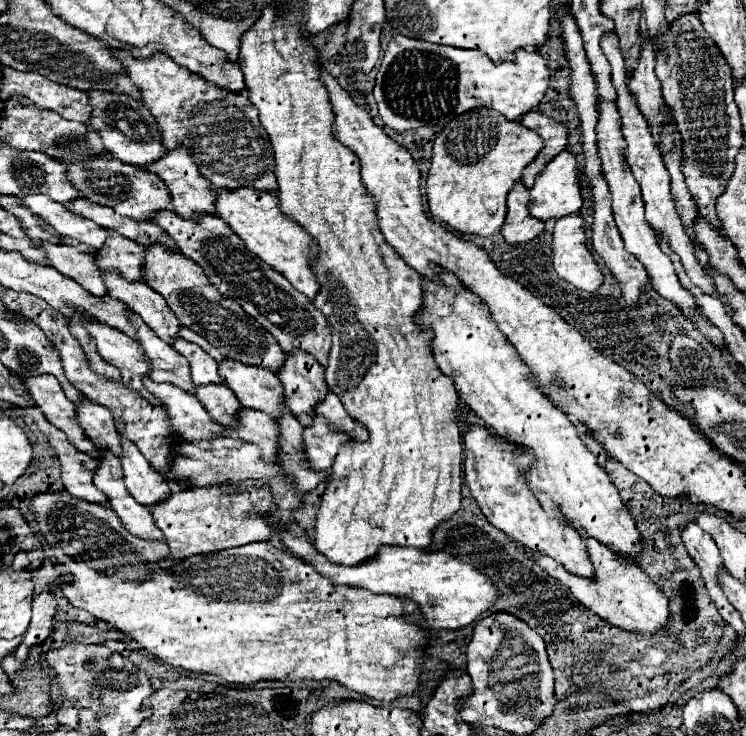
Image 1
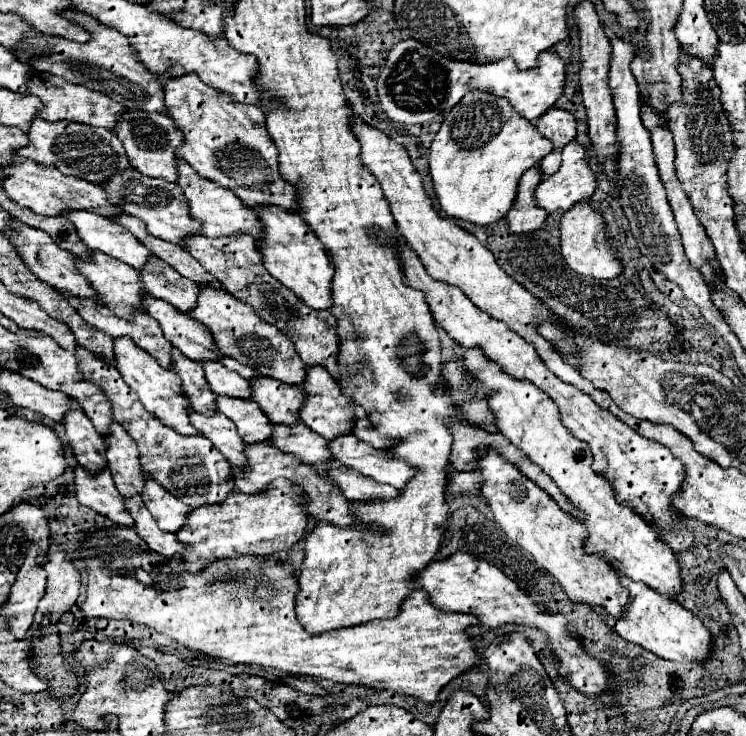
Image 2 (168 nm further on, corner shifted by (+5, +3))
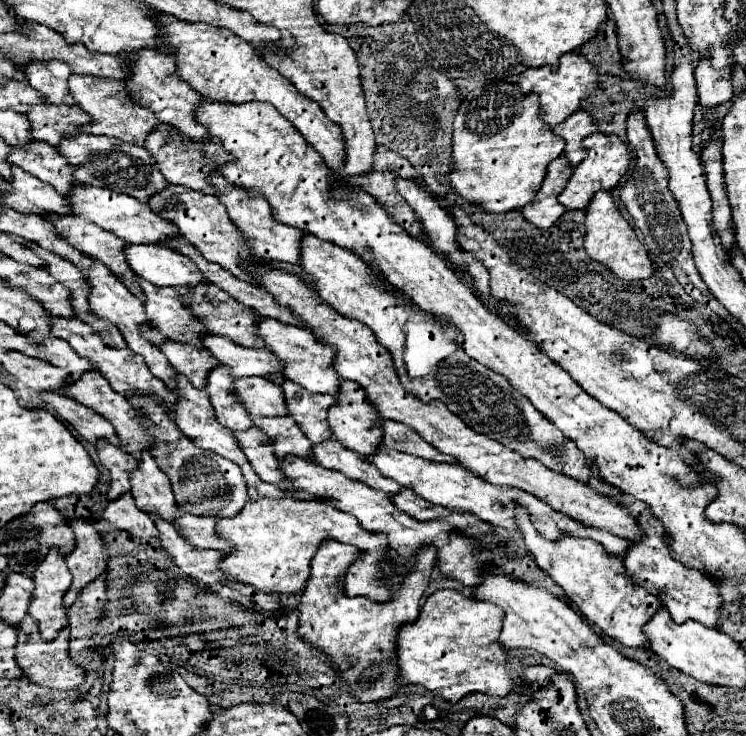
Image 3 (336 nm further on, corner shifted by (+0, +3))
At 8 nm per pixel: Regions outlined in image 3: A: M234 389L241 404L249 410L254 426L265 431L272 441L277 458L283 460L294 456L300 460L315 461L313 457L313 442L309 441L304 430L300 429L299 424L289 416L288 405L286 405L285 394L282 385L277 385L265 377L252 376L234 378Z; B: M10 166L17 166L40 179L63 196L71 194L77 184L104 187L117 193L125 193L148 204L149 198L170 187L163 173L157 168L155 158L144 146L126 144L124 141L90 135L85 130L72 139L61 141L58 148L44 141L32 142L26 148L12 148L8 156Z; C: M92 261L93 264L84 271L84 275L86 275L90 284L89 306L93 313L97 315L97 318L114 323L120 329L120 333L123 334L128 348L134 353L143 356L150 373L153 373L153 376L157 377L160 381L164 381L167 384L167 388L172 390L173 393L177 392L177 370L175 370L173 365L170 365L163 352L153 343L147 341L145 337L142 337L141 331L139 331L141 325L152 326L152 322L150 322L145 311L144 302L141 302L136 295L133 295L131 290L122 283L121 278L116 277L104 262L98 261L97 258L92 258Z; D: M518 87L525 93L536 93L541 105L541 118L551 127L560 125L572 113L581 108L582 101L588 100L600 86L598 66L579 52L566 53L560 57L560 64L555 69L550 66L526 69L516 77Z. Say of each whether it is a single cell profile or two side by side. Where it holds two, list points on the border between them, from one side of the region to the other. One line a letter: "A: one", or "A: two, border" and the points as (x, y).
A: two, border (288, 416), (270, 416), (253, 417)
B: two, border (58, 148), (58, 152), (75, 169), (73, 176), (78, 183)
C: one
D: one

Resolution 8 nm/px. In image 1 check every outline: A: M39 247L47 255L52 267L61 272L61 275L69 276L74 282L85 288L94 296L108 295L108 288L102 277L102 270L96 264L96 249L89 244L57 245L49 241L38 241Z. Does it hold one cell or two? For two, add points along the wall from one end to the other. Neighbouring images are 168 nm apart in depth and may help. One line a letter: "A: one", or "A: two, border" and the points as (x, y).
A: one

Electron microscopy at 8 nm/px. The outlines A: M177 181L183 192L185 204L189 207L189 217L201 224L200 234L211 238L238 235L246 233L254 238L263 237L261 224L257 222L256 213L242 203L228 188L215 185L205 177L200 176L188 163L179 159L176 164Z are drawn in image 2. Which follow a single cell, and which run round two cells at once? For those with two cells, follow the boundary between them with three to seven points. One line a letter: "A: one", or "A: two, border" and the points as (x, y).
A: one

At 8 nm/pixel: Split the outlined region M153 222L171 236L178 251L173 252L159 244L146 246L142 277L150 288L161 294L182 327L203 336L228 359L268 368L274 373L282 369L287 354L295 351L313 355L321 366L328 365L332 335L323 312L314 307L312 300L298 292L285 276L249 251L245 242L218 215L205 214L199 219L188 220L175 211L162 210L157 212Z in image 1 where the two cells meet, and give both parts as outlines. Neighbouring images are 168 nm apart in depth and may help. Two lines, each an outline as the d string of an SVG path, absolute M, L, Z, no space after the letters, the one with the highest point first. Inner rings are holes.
M162 210L157 212L153 222L171 236L180 253L188 256L195 264L201 266L209 282L216 286L221 294L225 295L225 297L234 298L249 316L257 320L262 328L266 328L266 331L269 331L270 335L277 339L277 343L281 345L281 349L286 354L303 351L313 355L321 366L326 367L328 365L329 353L332 347L332 335L329 323L327 323L323 312L314 307L312 300L309 300L302 292L298 292L287 281L285 276L273 270L259 256L249 251L245 242L218 215L205 214L200 216L199 219L188 220L186 217L178 216L175 211Z
M159 244L146 246L145 258L146 262L142 267L144 282L161 294L182 327L203 336L228 359L249 366L268 368L274 373L282 369L287 354L281 349L277 339L249 316L234 298L221 294L217 287L209 282L200 265L180 251L173 252Z

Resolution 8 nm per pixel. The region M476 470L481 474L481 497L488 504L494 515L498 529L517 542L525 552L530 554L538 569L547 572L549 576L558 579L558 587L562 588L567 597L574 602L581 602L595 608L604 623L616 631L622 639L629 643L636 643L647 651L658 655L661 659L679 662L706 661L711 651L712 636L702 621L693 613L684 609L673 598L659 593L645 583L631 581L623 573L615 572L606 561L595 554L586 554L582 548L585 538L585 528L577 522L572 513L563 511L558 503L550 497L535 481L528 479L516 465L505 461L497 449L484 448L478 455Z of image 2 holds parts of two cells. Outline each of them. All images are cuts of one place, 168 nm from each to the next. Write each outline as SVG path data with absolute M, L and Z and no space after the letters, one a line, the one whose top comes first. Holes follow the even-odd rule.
M484 448L478 455L476 470L481 474L481 497L494 515L498 529L517 542L530 554L538 569L558 579L558 587L574 602L581 602L592 608L602 606L612 615L621 618L627 605L628 589L620 584L617 572L606 561L595 554L586 554L582 548L585 528L577 522L572 513L563 511L535 481L528 479L516 465L505 461L497 449Z
M618 573L617 577L620 584L629 592L627 605L623 609L621 618L612 618L612 615L602 606L595 607L610 629L616 631L625 641L644 647L661 659L692 662L706 661L710 657L712 636L698 617L684 609L673 598L659 593L645 583L631 581L623 573Z

